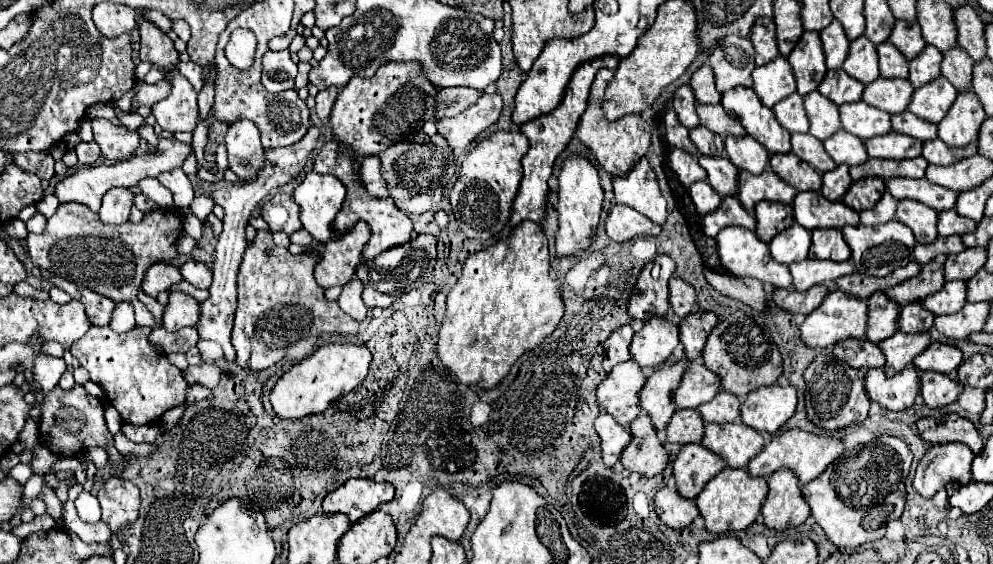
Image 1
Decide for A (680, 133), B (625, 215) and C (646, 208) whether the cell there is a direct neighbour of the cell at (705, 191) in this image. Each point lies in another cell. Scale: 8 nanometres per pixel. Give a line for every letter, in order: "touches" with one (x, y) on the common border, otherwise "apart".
A: apart
B: apart
C: apart

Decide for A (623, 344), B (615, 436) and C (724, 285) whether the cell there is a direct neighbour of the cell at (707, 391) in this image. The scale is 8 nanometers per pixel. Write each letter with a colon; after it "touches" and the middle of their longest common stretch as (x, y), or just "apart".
A: apart
B: apart
C: apart

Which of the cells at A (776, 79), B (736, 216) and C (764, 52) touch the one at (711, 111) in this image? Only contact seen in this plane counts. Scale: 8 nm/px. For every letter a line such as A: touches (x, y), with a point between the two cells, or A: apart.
A: apart
B: apart
C: apart

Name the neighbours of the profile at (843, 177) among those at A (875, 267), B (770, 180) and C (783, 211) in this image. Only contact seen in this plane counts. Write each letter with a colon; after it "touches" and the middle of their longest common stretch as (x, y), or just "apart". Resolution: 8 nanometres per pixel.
A: apart
B: apart
C: apart

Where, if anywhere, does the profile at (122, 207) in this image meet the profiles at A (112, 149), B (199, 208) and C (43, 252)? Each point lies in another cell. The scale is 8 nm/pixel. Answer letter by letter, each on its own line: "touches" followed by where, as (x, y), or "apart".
A: apart
B: apart
C: touches (108, 223)

